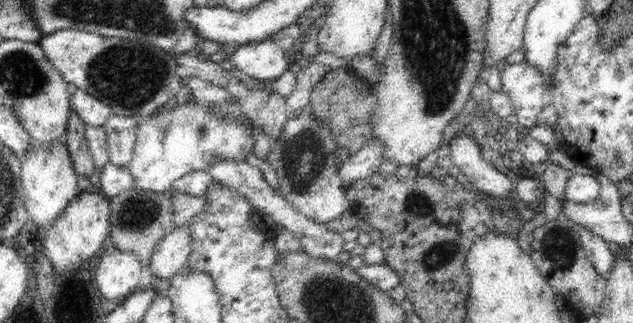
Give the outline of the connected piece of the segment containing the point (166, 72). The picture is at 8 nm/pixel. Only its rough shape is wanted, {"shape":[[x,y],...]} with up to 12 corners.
{"shape":[[64,29],[38,43],[114,115],[151,116],[182,88],[174,56]]}

